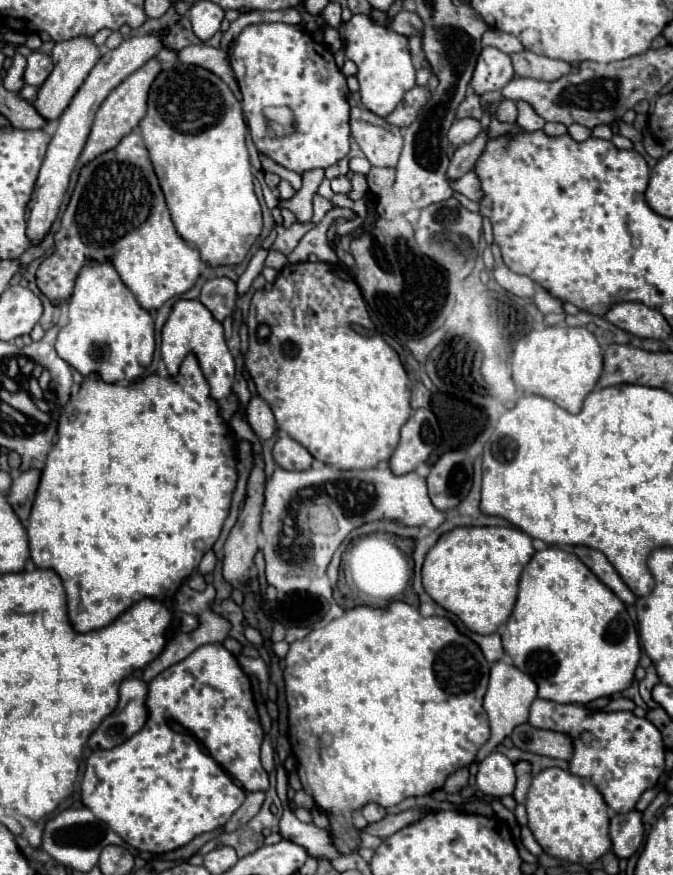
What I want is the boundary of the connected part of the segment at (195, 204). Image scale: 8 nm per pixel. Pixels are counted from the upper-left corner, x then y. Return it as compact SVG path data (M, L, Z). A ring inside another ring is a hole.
M185 63L163 67L151 85L147 115L139 121L139 131L165 193L177 233L187 243L195 245L201 259L211 267L241 263L259 237L263 221L259 201L253 193L253 173L245 141L247 127L241 103L235 99L233 91L215 73L203 67Z

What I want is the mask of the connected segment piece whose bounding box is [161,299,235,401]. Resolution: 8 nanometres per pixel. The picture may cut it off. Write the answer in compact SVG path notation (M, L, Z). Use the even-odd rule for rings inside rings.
M179 299L171 313L169 319L165 321L161 329L161 355L167 365L167 371L171 375L177 373L181 361L185 359L187 353L195 353L201 365L201 371L205 379L211 385L211 397L215 401L225 401L231 395L231 383L235 377L235 363L233 357L227 349L225 337L223 337L223 325L211 315L211 311L197 299Z

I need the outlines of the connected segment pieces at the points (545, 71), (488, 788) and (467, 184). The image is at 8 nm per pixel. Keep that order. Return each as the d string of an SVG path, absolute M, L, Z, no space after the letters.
M529 49L513 53L511 61L513 61L513 69L515 69L517 77L533 77L533 79L541 79L541 81L555 81L555 79L571 73L569 63L537 55Z
M493 751L489 757L485 757L477 771L477 787L485 795L493 797L505 797L513 795L517 783L515 767L503 753Z
M473 171L465 173L465 175L459 177L459 179L449 179L449 185L451 185L453 191L457 191L457 193L461 193L461 195L465 195L465 197L469 197L469 199L473 199L473 201L481 201L479 179L475 177Z

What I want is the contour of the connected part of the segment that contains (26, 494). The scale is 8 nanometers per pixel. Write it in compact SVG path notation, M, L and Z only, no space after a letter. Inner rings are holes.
M37 469L23 471L21 475L17 475L13 479L13 485L7 493L7 501L11 503L13 511L17 513L17 517L23 523L27 523L27 519L29 519L29 513L31 513L31 507L35 501L35 493L37 493L37 485L39 485L39 477L41 477L41 473Z

